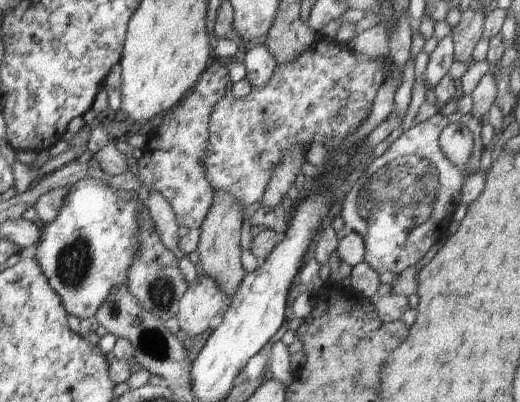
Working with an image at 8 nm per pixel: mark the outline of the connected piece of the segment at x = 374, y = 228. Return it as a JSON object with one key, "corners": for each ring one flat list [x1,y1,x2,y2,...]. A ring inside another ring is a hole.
{"corners":[[455,112,450,116,441,113,432,118,414,125,409,130,404,131,396,139,387,151,373,163,369,164,361,177,351,184,351,190,342,203,341,216,344,225,347,225,353,232,358,233,365,246,364,262,372,267,380,276,386,271,401,273,414,267,437,241,446,239,449,235,449,224,453,220,453,213,456,207,462,203,462,185,464,177,479,170,481,163,481,153,484,151,482,142,482,123,477,117,470,114,460,114],[460,123,469,128,474,139,472,156,461,170,447,159,440,148,438,139,443,128,449,124]]}

